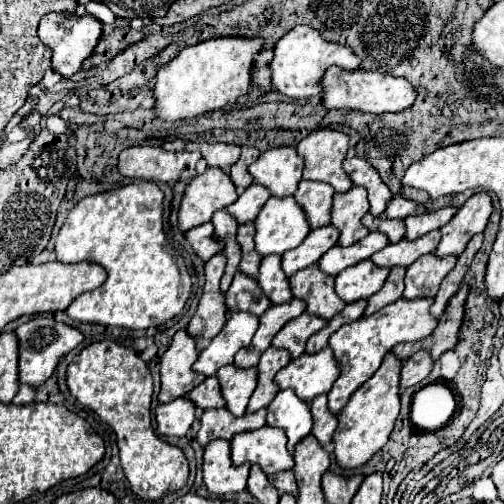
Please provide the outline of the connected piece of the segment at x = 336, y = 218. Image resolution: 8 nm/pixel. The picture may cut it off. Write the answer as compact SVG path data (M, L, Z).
M354 186L348 192L334 196L332 226L340 230L338 246L350 246L368 236L368 230L360 222L366 212L368 212L368 198L364 188Z

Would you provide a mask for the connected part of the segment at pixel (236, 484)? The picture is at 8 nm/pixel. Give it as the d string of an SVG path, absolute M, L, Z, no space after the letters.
M212 440L204 450L204 464L202 476L204 486L210 494L224 496L236 494L246 488L250 464L232 466L230 462L230 442L226 440Z

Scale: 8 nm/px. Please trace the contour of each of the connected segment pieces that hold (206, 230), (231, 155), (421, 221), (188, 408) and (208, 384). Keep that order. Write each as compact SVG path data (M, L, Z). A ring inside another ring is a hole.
M206 222L202 226L196 226L192 230L188 230L186 234L186 240L190 242L192 250L196 252L196 256L206 262L210 260L214 254L218 254L222 250L222 242L214 236L214 228L212 228L212 222Z
M188 144L188 150L200 150L210 168L228 170L240 156L240 146L234 144Z
M448 206L448 208L442 208L438 212L420 214L420 216L408 216L408 218L404 218L404 224L406 224L406 236L404 238L406 240L416 240L426 232L438 230L444 224L448 224L454 214L456 214L456 208Z
M176 398L172 404L160 404L156 410L156 432L158 436L184 436L192 422L196 406L186 398Z
M210 376L206 378L202 384L198 384L190 394L188 398L202 410L208 410L208 408L222 408L224 406L224 398L220 394L220 384L218 384L218 378L216 376Z

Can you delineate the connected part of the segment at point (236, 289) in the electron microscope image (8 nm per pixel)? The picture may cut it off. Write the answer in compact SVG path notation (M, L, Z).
M236 272L228 292L224 294L226 306L230 312L250 312L254 316L262 316L264 310L270 306L268 298L260 292L254 278L244 276L242 272Z

